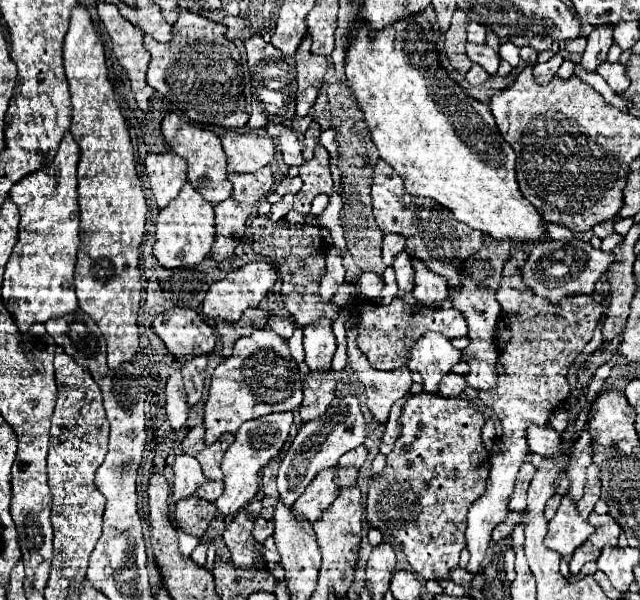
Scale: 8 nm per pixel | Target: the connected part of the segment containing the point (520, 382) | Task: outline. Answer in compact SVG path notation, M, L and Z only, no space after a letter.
M503 277L497 291L497 301L507 315L511 339L503 343L495 363L497 385L493 389L479 391L479 399L499 417L503 425L503 437L497 441L499 453L491 457L487 489L471 505L467 515L467 549L471 553L467 565L469 573L479 573L481 561L491 541L491 531L509 513L507 503L513 495L519 467L529 453L529 443L525 437L527 427L547 427L549 415L569 397L571 389L567 383L567 371L575 357L591 341L593 329L603 313L603 305L597 303L591 295L565 295L561 303L555 305L527 289L521 277Z

